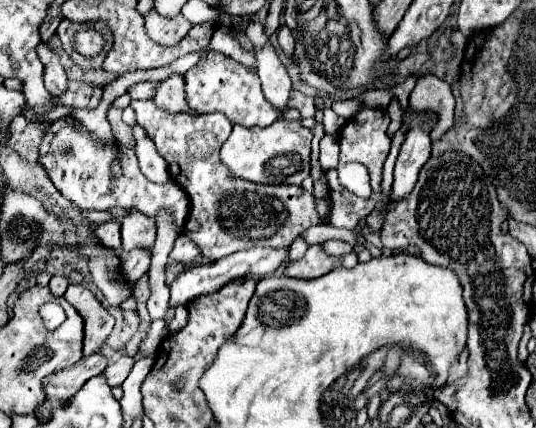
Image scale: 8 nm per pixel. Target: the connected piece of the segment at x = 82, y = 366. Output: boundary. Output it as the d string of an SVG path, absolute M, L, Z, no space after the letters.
M100 353L90 355L90 359L82 359L66 371L58 371L58 375L50 375L46 379L46 395L48 399L70 399L74 393L94 375L100 375L108 365L108 359Z

